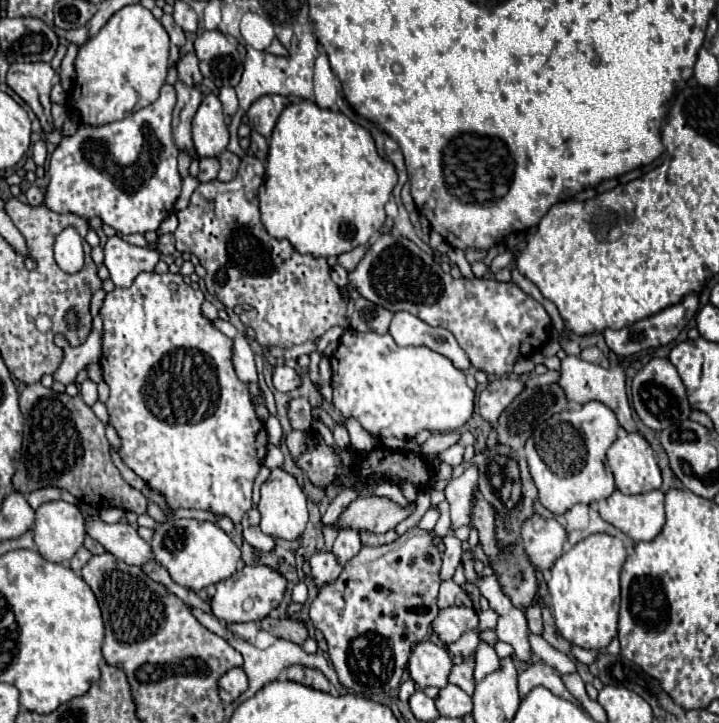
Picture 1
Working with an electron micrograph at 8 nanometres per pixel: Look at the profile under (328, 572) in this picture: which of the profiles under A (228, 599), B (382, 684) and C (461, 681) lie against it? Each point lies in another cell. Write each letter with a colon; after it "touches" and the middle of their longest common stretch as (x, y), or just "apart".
A: apart
B: touches (332, 582)
C: apart

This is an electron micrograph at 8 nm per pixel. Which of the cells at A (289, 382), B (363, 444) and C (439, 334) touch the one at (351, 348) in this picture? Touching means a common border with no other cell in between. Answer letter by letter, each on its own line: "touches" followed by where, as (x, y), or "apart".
A: apart
B: touches (364, 427)
C: touches (428, 348)

